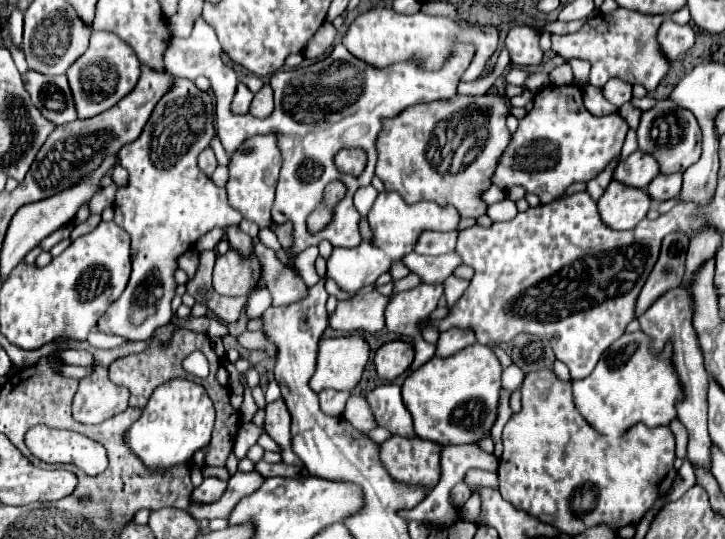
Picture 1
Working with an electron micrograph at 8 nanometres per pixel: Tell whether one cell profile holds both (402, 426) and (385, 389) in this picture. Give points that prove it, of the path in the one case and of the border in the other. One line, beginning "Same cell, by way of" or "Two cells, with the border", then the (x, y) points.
Same cell, by way of (400, 418)

